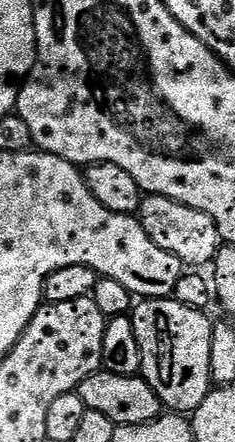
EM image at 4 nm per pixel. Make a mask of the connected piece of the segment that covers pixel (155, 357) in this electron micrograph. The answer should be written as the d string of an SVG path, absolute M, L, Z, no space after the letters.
M150 297L147 299L140 299L132 306L130 314L132 322L134 323L134 335L138 335L138 347L142 351L142 363L140 364L140 373L150 383L150 387L154 387L154 391L158 395L161 406L165 410L171 411L176 415L191 415L194 410L202 403L202 399L206 399L206 395L212 392L214 386L212 383L212 376L210 375L210 339L212 338L212 331L214 328L213 322L208 322L209 314L202 309L195 309L194 307L186 307L182 303L178 303L174 299L167 297Z

